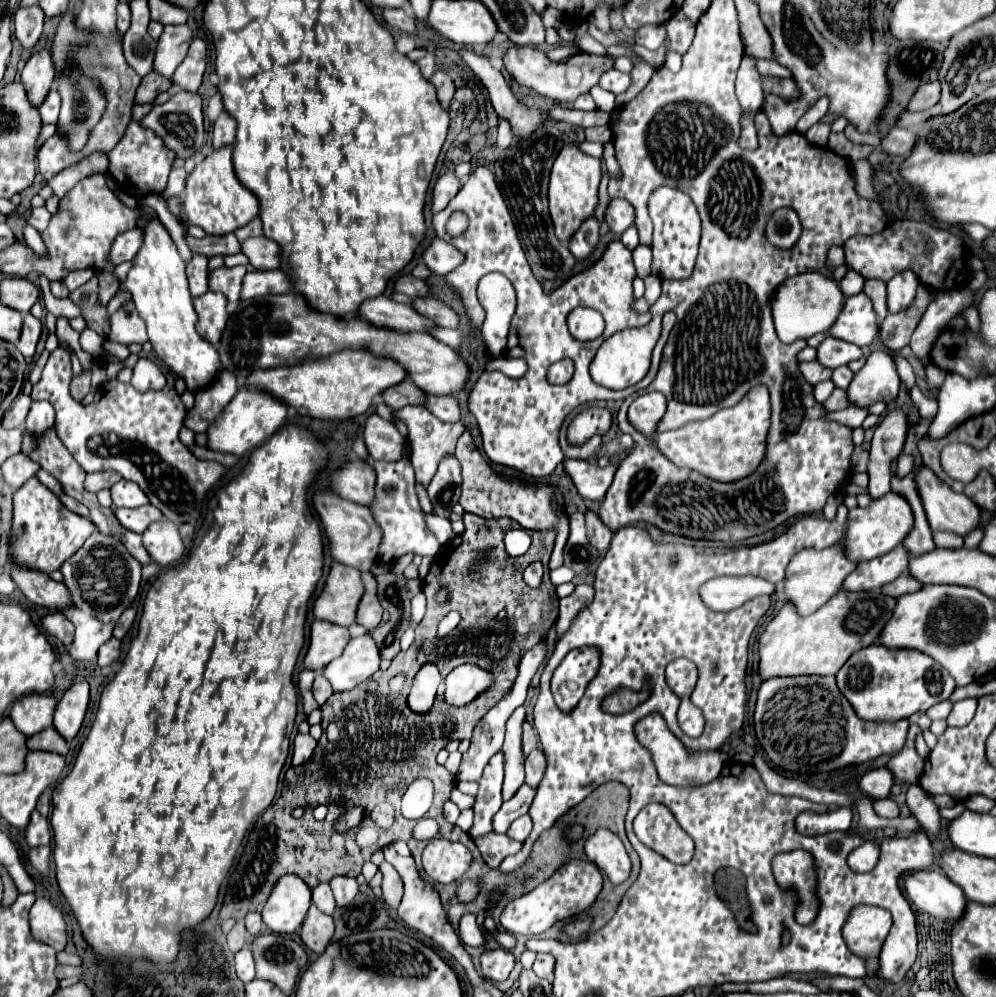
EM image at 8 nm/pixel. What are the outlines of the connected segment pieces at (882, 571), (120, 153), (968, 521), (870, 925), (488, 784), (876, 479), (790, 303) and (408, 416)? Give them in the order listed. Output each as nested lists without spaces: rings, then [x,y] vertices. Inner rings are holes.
[[[898,545],[882,557],[858,563],[856,571],[848,575],[848,581],[844,581],[844,589],[848,591],[880,589],[882,585],[892,583],[896,577],[906,573],[908,561],[910,561],[908,551],[904,549],[904,545]]]
[[[134,121],[134,125],[128,125],[120,143],[108,153],[108,159],[110,159],[108,173],[114,175],[118,187],[128,193],[128,177],[130,177],[130,181],[136,185],[138,195],[160,193],[166,187],[170,163],[174,161],[172,153],[168,153],[168,149],[164,149],[164,143],[160,141],[160,137],[156,137],[152,131],[140,127],[140,123],[136,123],[136,121]]]
[[[922,465],[916,483],[932,531],[948,531],[966,537],[980,525],[980,509],[966,495],[948,489],[932,469]]]
[[[856,907],[842,929],[848,949],[866,961],[868,977],[876,975],[878,955],[891,927],[892,917],[886,909]]]
[[[496,753],[480,779],[480,791],[474,803],[474,827],[470,829],[472,837],[492,831],[492,817],[502,805],[502,779],[504,779],[504,755]]]
[[[890,407],[874,431],[868,461],[870,497],[882,497],[890,491],[890,461],[896,459],[906,439],[906,417],[902,407]]]
[[[808,271],[786,279],[772,299],[772,317],[780,341],[792,343],[796,339],[810,339],[816,333],[826,333],[838,319],[844,301],[846,297],[838,281],[820,271]]]
[[[408,405],[398,411],[392,411],[392,417],[394,417],[394,421],[400,421],[408,427],[408,435],[406,435],[408,457],[410,457],[410,463],[416,471],[416,481],[422,483],[424,487],[428,487],[428,481],[432,481],[434,473],[438,471],[440,461],[446,455],[454,453],[456,441],[466,431],[466,427],[460,421],[458,423],[444,423],[438,417],[434,417],[432,413],[428,413],[428,409],[424,409],[422,405]]]

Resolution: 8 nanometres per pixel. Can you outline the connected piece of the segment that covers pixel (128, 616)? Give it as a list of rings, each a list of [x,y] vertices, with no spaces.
[[[132,607],[126,609],[126,611],[122,613],[122,617],[120,617],[120,623],[114,627],[114,637],[116,637],[116,639],[125,637],[129,629],[132,627],[134,619],[136,619],[136,609],[132,609]]]

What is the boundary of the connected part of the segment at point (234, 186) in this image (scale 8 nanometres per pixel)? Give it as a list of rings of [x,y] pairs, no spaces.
[[[232,147],[210,153],[186,179],[182,209],[190,225],[198,225],[206,235],[228,235],[248,225],[260,211],[260,203],[236,177],[232,163]]]

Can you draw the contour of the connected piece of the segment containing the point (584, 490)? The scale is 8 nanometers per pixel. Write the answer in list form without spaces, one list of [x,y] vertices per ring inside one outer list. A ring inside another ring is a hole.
[[[564,459],[562,467],[564,473],[572,479],[578,495],[586,501],[602,501],[616,473],[614,465],[598,467],[596,463],[576,461],[576,459]]]

